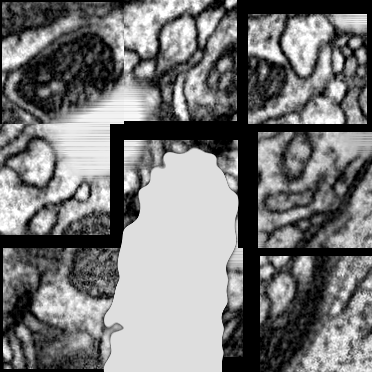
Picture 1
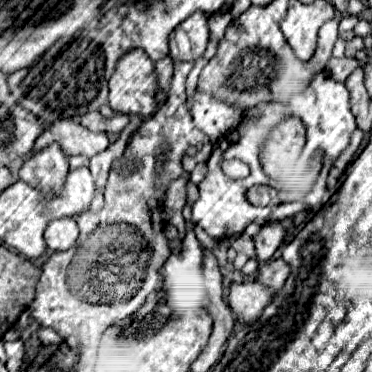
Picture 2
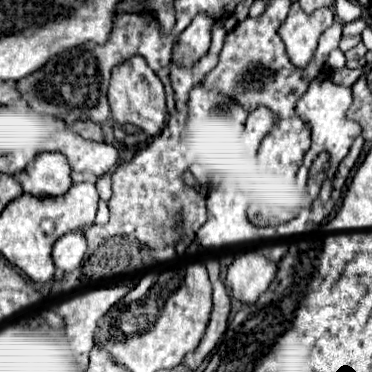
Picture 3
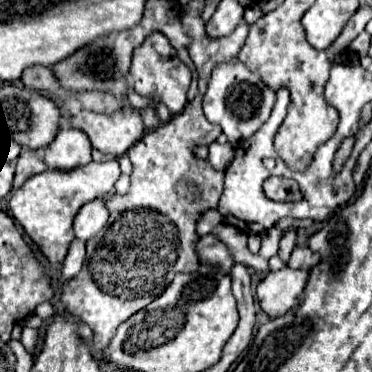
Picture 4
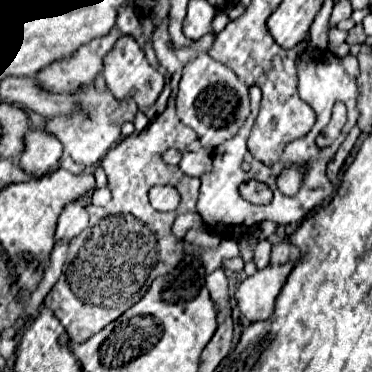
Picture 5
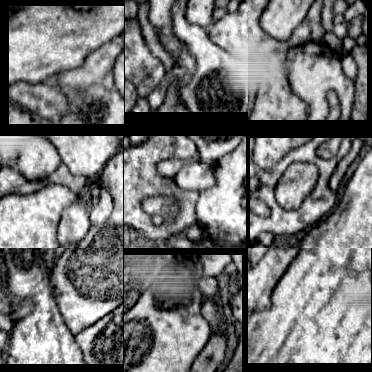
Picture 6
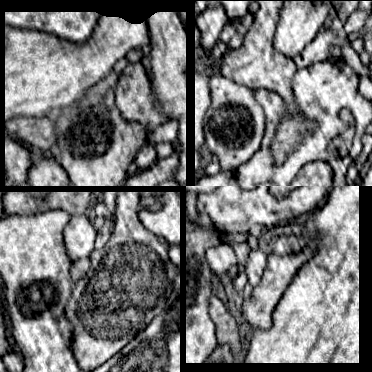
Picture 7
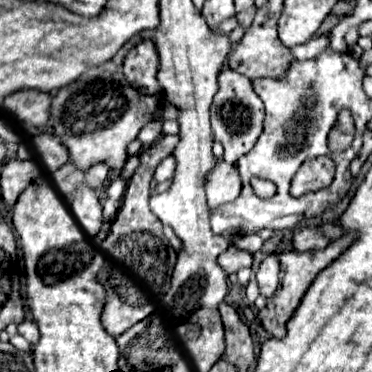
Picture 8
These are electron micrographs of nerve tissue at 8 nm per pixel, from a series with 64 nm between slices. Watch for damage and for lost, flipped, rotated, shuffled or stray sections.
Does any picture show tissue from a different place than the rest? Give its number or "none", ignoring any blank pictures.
none

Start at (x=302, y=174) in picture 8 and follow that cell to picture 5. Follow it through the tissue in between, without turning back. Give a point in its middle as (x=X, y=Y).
(x=290, y=181)

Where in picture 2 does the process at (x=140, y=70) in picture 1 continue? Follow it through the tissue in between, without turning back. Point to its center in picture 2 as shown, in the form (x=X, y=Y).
(x=164, y=67)

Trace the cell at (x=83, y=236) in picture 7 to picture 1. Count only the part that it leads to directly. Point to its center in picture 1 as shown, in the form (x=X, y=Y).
(x=43, y=221)

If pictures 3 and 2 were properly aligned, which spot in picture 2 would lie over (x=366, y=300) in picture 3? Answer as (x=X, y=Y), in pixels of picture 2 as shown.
(x=370, y=312)

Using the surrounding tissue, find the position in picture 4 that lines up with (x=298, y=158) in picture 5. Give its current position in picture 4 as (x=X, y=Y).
(x=324, y=156)

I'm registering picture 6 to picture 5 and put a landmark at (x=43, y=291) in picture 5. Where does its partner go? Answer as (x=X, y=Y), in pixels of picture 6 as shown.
(x=41, y=283)

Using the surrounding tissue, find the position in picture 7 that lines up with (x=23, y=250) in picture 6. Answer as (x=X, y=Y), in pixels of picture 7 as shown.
(x=31, y=292)

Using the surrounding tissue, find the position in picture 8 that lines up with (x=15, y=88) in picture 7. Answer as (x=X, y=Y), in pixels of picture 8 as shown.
(x=22, y=61)

